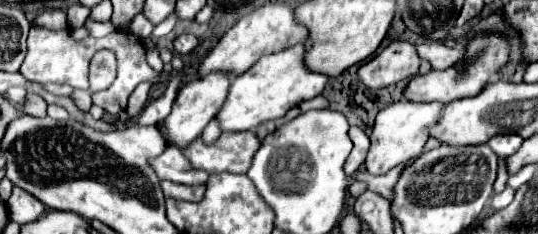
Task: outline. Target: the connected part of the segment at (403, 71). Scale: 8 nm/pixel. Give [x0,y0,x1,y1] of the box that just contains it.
[357,41,419,89]

